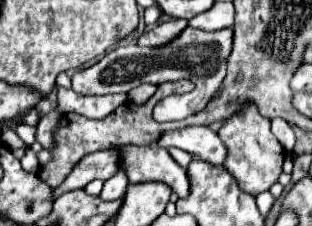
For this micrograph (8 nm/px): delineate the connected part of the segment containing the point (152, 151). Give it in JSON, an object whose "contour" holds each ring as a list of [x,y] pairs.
{"contour":[[[126,145],[122,147],[122,165],[130,183],[158,181],[166,183],[180,199],[190,195],[190,179],[186,179],[186,169],[180,167],[166,149],[158,145]]]}

